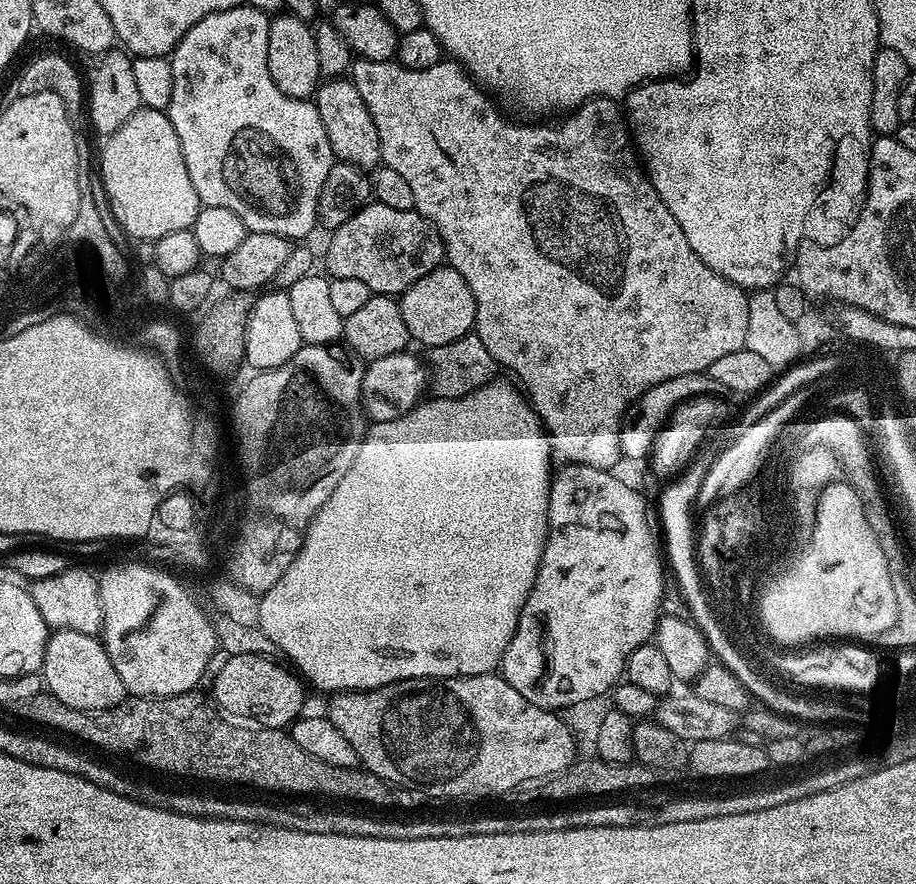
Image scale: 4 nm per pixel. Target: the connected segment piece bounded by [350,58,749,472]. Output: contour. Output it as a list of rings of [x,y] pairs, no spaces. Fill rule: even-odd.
[[[356,58],[352,61],[350,78],[354,86],[358,86],[358,94],[362,94],[370,118],[374,118],[382,164],[392,167],[405,178],[413,195],[415,211],[440,235],[447,263],[466,278],[466,286],[470,286],[470,294],[474,294],[474,334],[482,338],[482,344],[490,350],[497,365],[504,367],[505,364],[524,383],[523,391],[557,457],[562,456],[563,461],[572,464],[594,466],[603,472],[615,469],[615,464],[622,460],[620,418],[634,400],[658,382],[691,372],[707,373],[710,365],[718,362],[722,354],[734,354],[734,350],[744,347],[749,293],[710,270],[710,266],[694,254],[690,242],[686,242],[686,234],[682,234],[682,226],[678,226],[678,218],[674,218],[648,179],[648,173],[634,151],[621,105],[615,99],[594,96],[571,109],[561,119],[565,119],[561,124],[519,124],[516,120],[507,120],[496,109],[491,100],[493,97],[469,76],[468,69],[451,58],[441,58],[434,66],[426,66],[426,70],[403,68],[395,59],[374,62]]]

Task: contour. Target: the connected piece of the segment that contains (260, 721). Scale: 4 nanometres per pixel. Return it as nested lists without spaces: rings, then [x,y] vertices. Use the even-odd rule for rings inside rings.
[[[238,654],[228,656],[225,661],[217,670],[210,691],[211,699],[221,712],[262,728],[287,729],[305,711],[305,685],[295,671],[287,667],[284,669],[279,659],[258,654]]]

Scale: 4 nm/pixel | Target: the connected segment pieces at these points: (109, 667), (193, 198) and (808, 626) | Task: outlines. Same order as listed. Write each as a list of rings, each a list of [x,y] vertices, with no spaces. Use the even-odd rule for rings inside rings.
[[[61,628],[49,635],[42,679],[43,687],[54,698],[83,712],[101,712],[114,707],[126,696],[122,678],[118,678],[118,670],[114,670],[114,662],[110,662],[103,643],[95,636],[69,628]]]
[[[141,107],[103,141],[99,183],[104,183],[112,216],[132,235],[133,241],[157,240],[174,230],[189,230],[200,213],[201,203],[186,174],[186,162],[167,112]]]
[[[840,483],[825,484],[823,488],[819,489],[814,513],[816,521],[810,524],[810,528],[814,532],[812,544],[804,551],[804,556],[798,558],[793,572],[787,572],[778,582],[772,583],[772,588],[766,589],[764,596],[766,613],[764,631],[769,641],[777,640],[780,644],[804,644],[807,640],[814,640],[810,642],[824,642],[829,639],[827,636],[840,636],[836,638],[847,638],[852,642],[868,642],[881,634],[882,631],[889,630],[890,626],[894,626],[895,618],[898,614],[898,602],[895,600],[893,587],[890,584],[890,576],[887,574],[886,558],[883,557],[878,538],[874,536],[874,531],[871,530],[869,523],[866,522],[866,514],[863,513],[863,502],[860,500],[859,491],[855,487],[852,489],[848,484]]]

